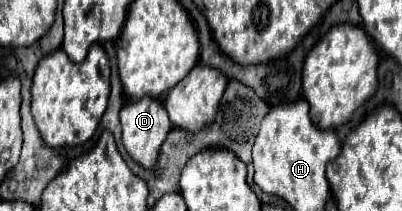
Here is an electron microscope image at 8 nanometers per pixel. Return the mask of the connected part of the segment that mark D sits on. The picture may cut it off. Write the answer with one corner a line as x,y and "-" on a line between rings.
143,97
121,109
123,145
131,159
145,169
151,169
159,159
159,149
171,131
169,115
161,101

